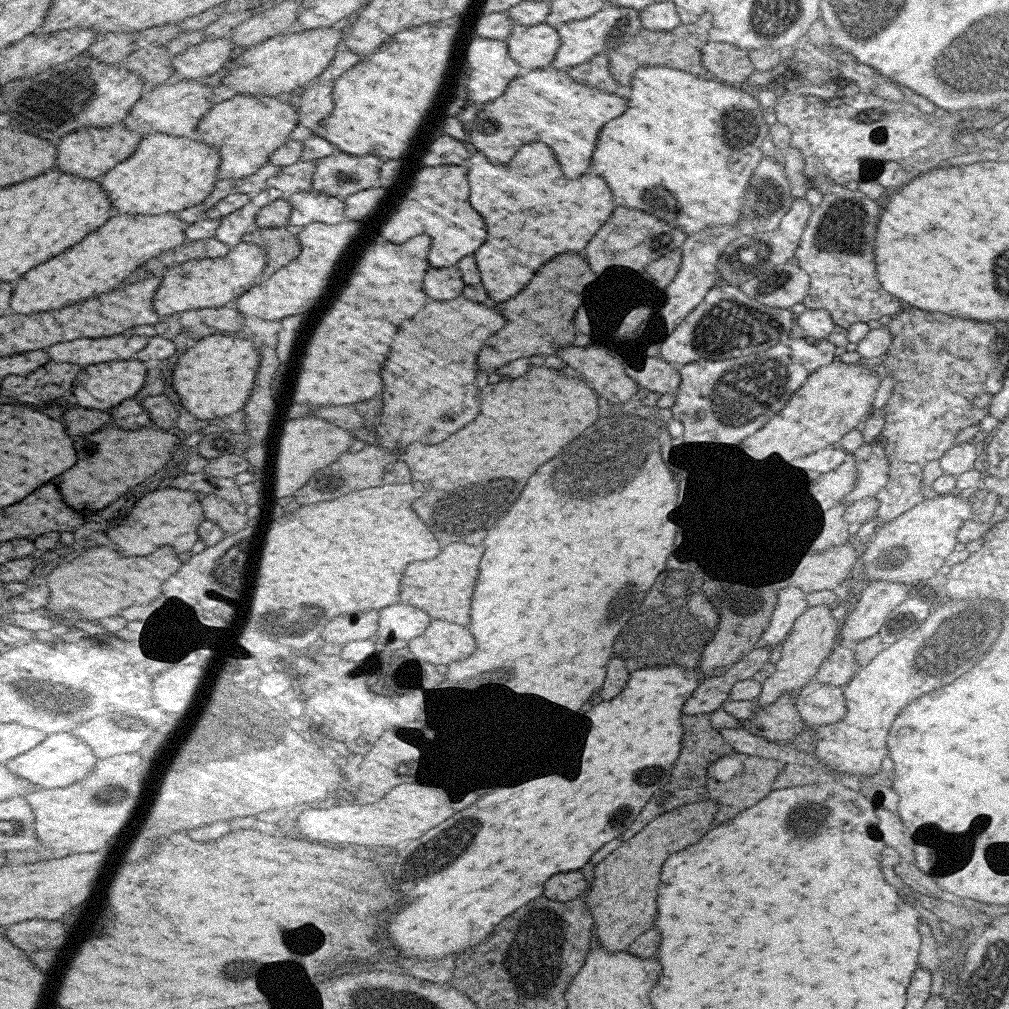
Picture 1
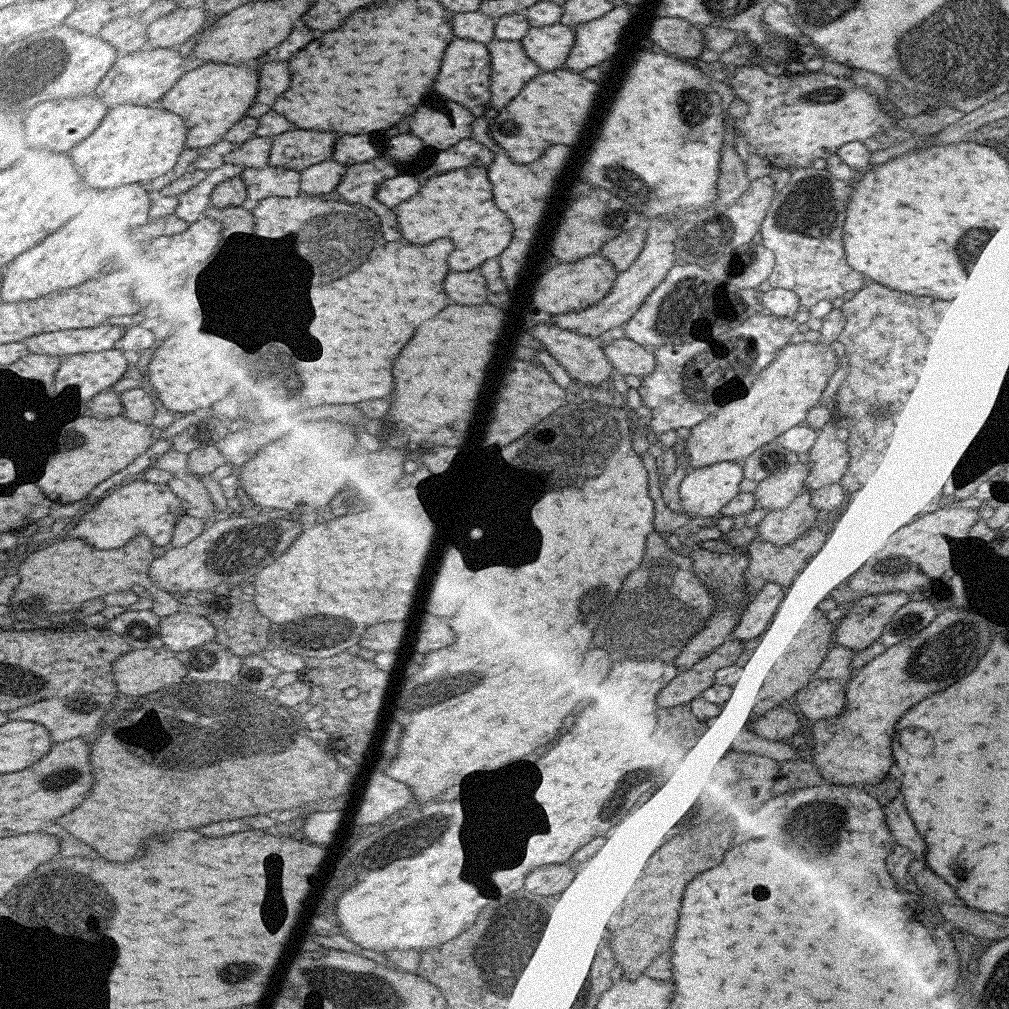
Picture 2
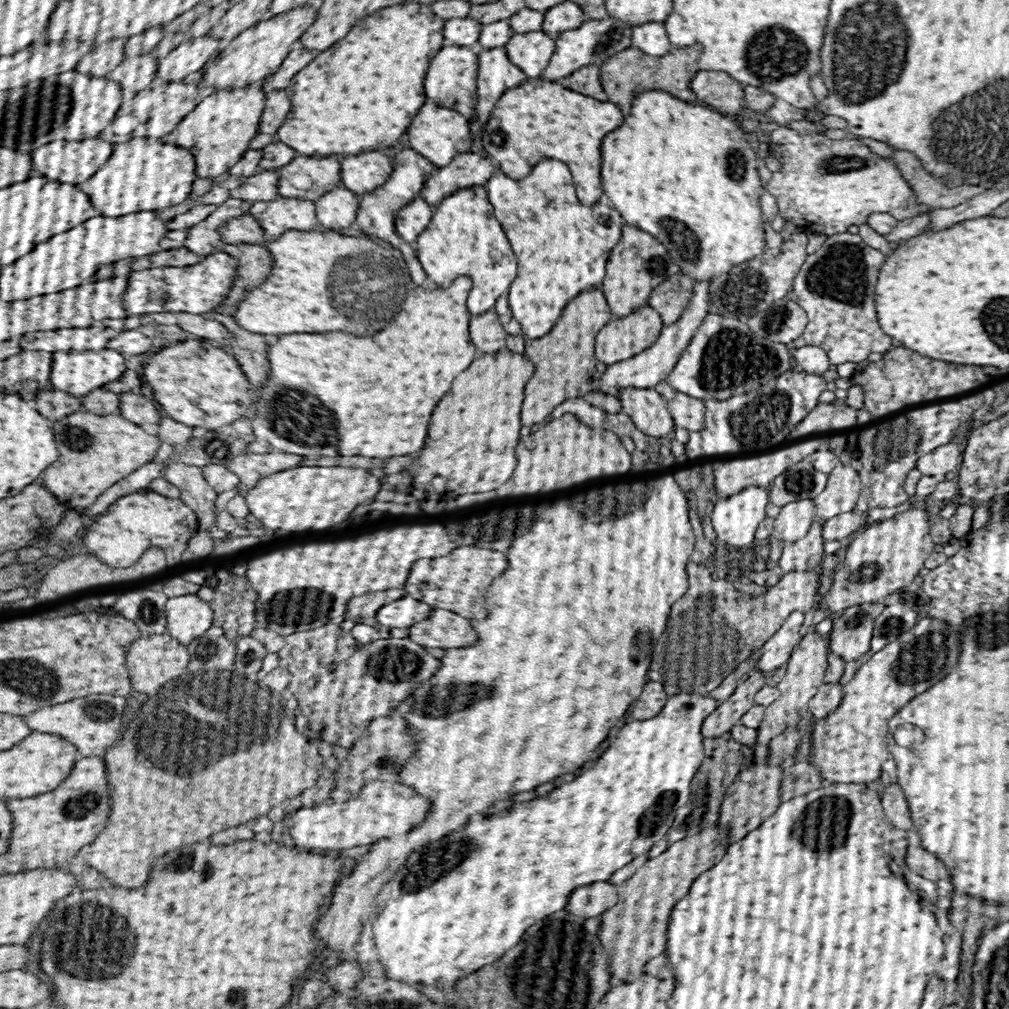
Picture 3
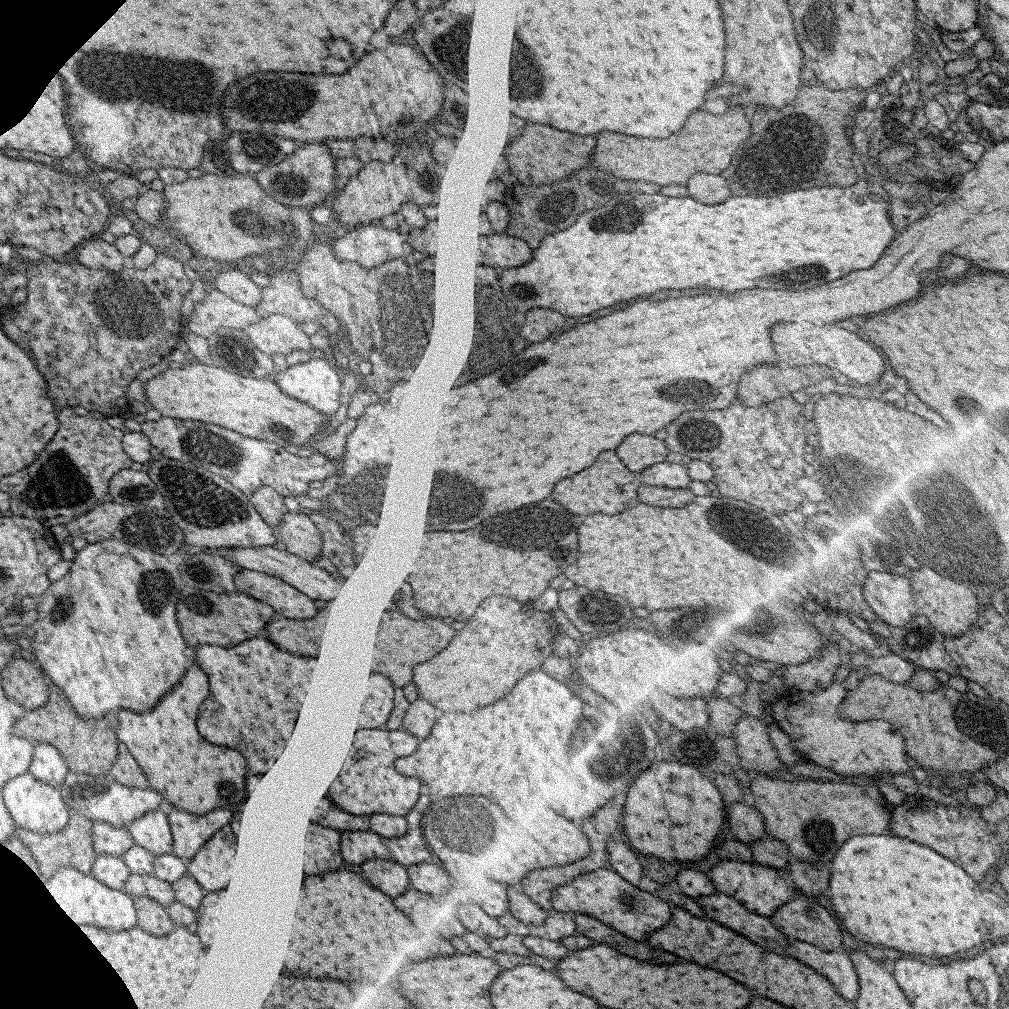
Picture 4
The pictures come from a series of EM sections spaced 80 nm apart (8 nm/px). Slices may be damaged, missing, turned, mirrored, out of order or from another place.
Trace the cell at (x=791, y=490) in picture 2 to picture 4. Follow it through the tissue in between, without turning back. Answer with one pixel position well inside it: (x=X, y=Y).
(x=277, y=335)

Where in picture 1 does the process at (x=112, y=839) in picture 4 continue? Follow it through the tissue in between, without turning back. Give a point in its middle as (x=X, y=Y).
(x=576, y=3)

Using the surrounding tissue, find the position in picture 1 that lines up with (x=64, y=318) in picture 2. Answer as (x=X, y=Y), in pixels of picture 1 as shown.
(x=83, y=325)

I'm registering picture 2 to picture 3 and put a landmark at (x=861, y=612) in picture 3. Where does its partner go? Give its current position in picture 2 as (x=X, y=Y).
(x=875, y=607)

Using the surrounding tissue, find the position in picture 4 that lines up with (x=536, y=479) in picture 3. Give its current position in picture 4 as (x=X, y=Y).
(x=472, y=581)

